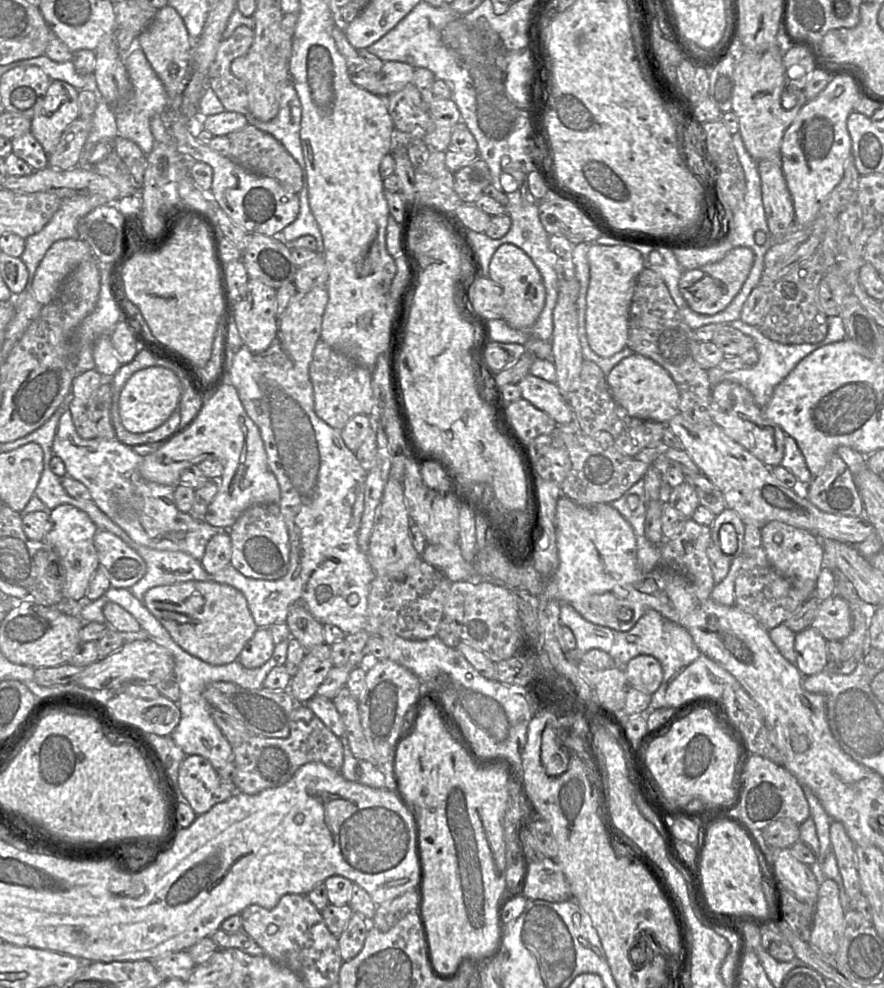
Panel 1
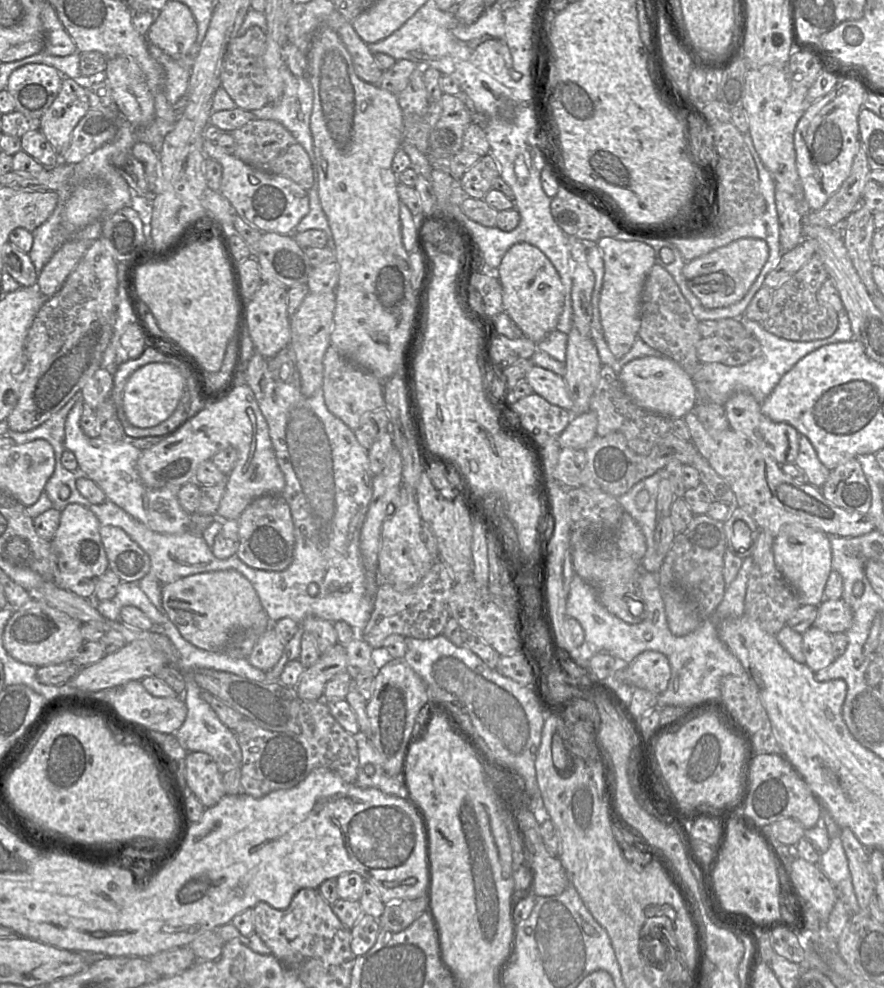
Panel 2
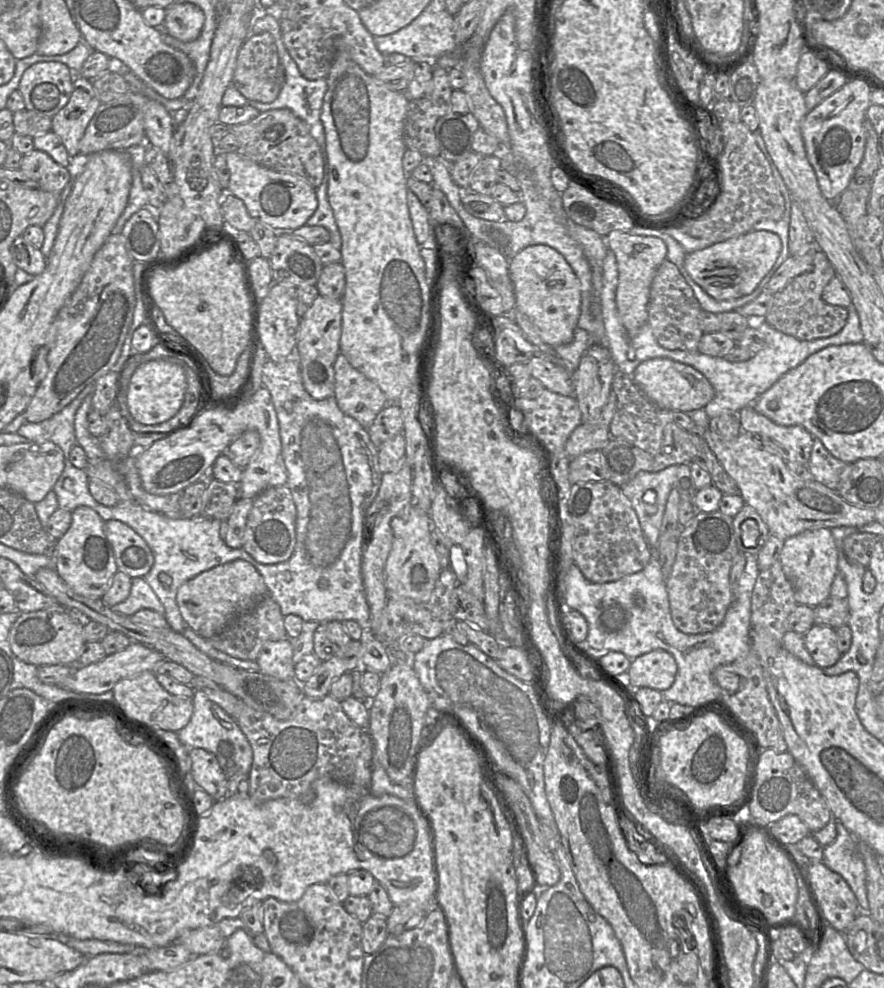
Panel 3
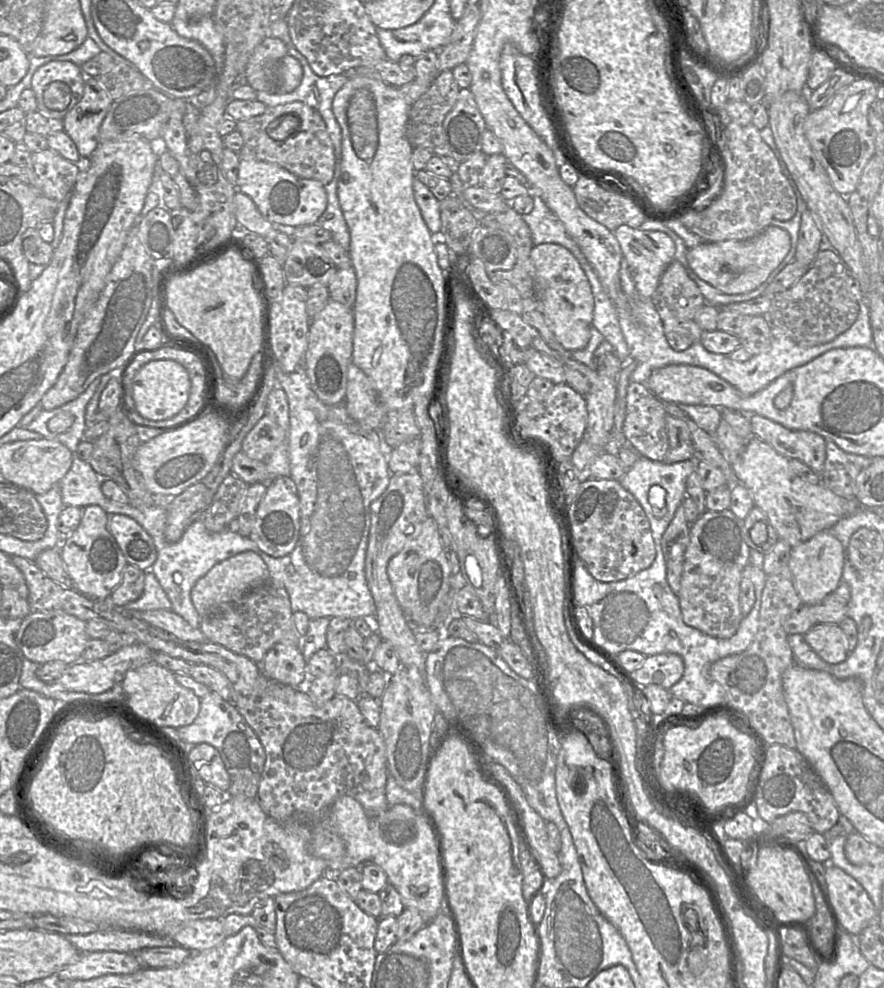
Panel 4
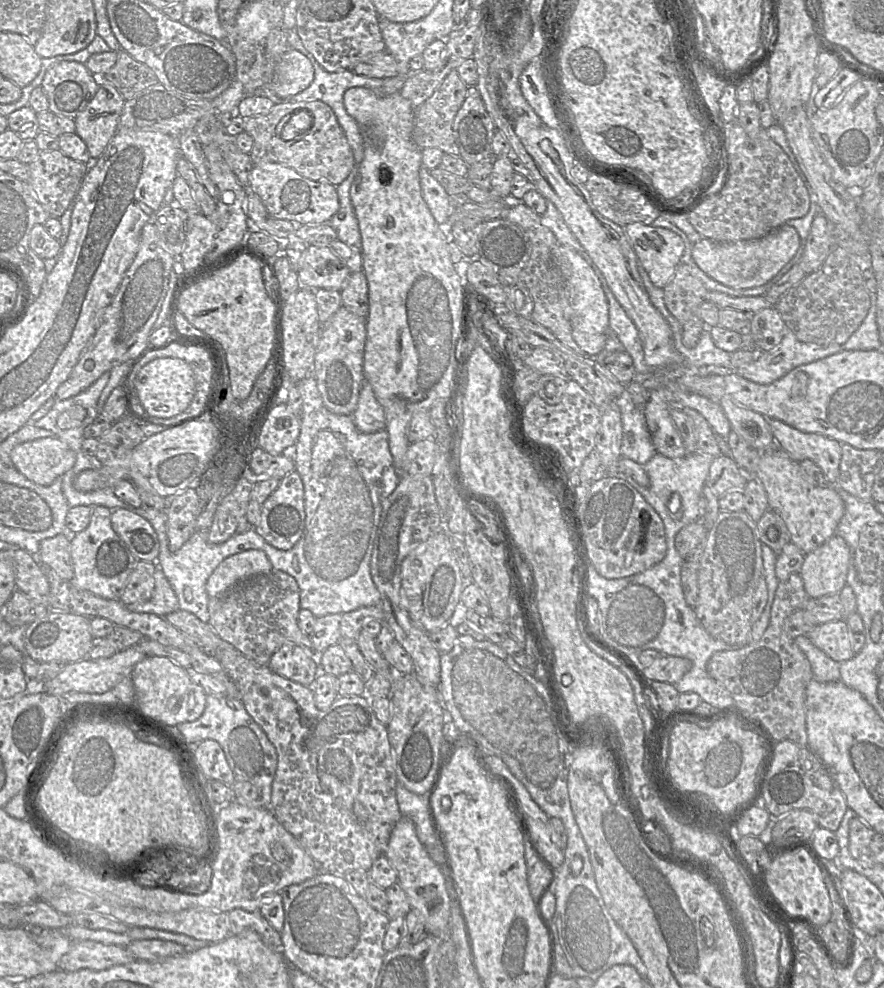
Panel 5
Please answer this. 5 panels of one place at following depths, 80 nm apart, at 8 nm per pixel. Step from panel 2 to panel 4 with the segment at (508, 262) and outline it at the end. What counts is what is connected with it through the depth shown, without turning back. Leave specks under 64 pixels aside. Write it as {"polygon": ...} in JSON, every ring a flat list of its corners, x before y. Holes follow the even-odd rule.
{"polygon":[[559,244,533,246,530,256,536,271,536,299,542,303,554,339,569,351,583,349,591,337,594,312,594,296,585,272,575,256]]}

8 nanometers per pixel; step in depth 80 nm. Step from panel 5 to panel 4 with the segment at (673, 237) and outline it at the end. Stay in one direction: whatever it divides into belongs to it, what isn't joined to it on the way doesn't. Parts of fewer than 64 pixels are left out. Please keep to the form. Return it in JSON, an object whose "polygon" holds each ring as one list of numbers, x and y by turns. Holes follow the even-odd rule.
{"polygon":[[627,225,618,227,613,234,619,242,623,260,626,261,635,284,636,296,629,299,633,299,634,302,637,299,652,299,663,273,675,260,674,241,664,232,641,230]]}

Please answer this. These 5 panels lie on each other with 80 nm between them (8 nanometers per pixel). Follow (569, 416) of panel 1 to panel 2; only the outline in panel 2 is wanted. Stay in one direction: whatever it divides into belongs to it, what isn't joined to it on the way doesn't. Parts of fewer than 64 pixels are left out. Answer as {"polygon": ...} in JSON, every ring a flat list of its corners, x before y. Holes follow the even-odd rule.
{"polygon":[[532,364,525,378,534,393,561,408,573,410,573,402,563,376]]}

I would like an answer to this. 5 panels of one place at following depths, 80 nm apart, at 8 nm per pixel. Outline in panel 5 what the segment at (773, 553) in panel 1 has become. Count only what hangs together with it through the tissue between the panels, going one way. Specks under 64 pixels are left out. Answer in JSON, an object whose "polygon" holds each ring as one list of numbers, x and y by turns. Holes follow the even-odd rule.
{"polygon":[[838,535,806,553,799,575,809,598,838,593,846,585,851,557,852,550]]}

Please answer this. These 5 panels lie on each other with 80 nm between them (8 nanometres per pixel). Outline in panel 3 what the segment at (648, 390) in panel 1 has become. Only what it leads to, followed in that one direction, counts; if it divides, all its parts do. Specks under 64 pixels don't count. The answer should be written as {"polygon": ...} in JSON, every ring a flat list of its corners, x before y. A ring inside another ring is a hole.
{"polygon":[[655,358,641,362,631,378,643,394,658,407,689,413,704,409,714,398,714,389,709,380,695,368,669,359]]}

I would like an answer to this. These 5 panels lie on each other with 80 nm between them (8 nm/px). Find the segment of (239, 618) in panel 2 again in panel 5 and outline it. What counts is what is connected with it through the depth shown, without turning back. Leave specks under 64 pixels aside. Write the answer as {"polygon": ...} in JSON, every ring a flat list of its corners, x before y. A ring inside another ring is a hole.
{"polygon":[[250,549,225,558,207,579,205,590,209,598,216,597,236,584,273,569,265,552]]}

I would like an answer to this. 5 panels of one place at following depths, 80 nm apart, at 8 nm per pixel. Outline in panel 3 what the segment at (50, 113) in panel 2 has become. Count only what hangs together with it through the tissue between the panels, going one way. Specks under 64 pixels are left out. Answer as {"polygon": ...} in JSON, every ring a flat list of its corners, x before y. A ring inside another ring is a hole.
{"polygon":[[76,75,68,103,51,118,51,131,61,138,70,157,79,154,79,142,100,105,92,80]]}

